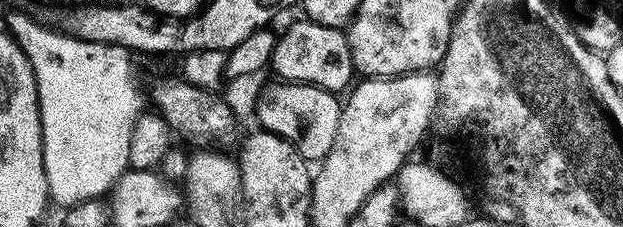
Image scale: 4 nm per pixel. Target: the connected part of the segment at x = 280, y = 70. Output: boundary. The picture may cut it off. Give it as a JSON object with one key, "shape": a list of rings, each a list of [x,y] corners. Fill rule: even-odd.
{"shape":[[[306,19],[293,22],[284,33],[278,34],[269,69],[278,80],[316,85],[336,95],[342,94],[342,89],[352,84],[351,77],[356,76],[346,32]]]}

